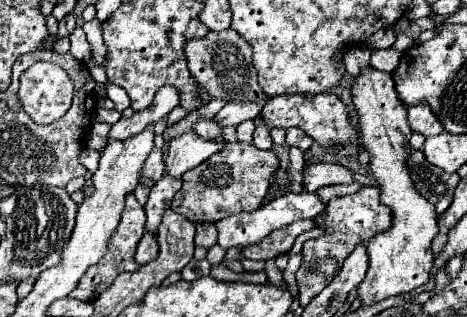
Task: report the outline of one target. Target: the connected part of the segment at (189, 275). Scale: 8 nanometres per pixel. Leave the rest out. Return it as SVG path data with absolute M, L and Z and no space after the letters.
M191 259L191 261L187 263L187 267L181 271L181 275L183 275L183 279L197 279L197 277L209 275L209 271L211 271L211 265L209 265L207 259L203 259L203 261Z

